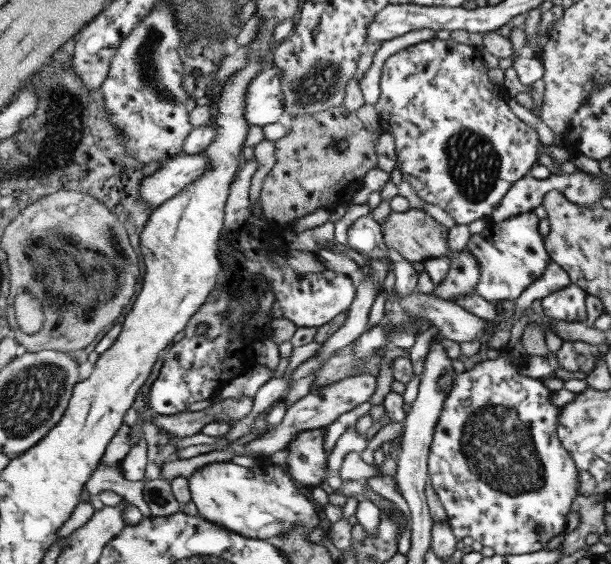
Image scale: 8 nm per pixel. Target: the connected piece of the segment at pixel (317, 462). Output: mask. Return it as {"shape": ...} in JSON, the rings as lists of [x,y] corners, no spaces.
{"shape":[[[326,427],[306,430],[288,444],[288,473],[309,490],[322,486],[328,477],[331,455],[326,455],[326,433]]]}

